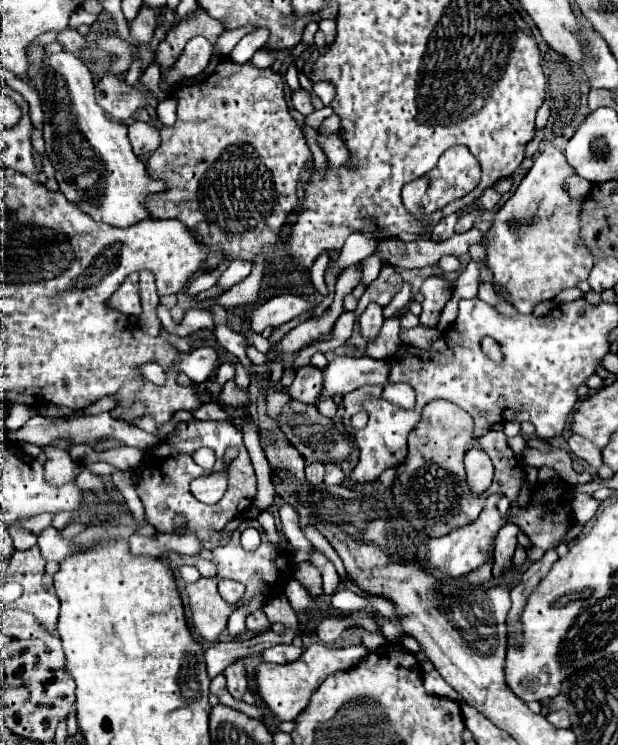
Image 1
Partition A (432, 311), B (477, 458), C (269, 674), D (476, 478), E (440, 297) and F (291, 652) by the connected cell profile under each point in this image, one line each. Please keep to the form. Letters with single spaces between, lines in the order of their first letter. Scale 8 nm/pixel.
A E
B D
C
F

